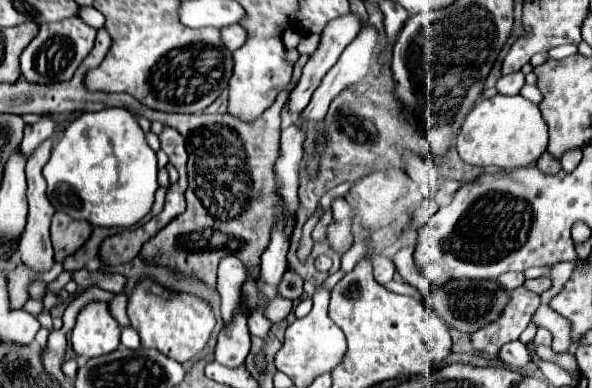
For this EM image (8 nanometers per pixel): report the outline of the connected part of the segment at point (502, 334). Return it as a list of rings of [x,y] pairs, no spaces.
[[[524,286],[510,290],[508,296],[510,300],[500,318],[484,324],[482,328],[478,328],[478,332],[470,334],[470,342],[478,352],[498,356],[498,348],[502,348],[502,344],[518,340],[520,332],[528,326],[536,308],[540,306],[540,296],[526,290]]]

